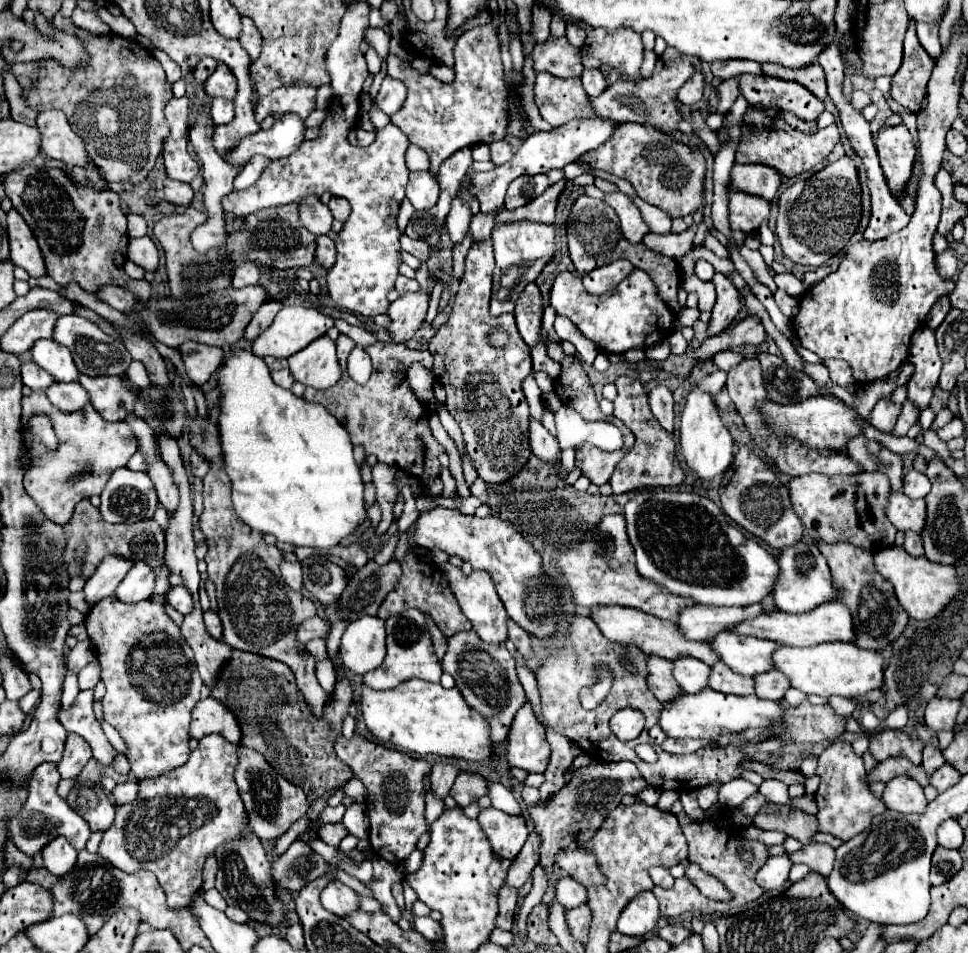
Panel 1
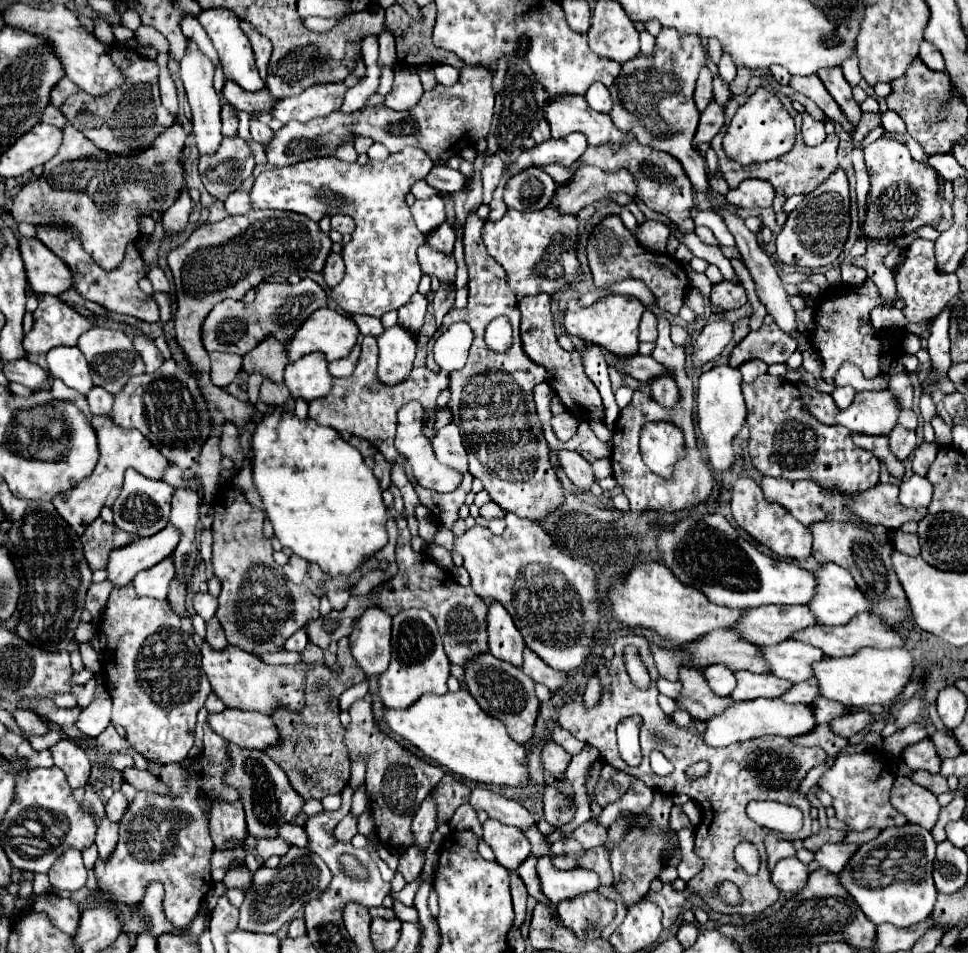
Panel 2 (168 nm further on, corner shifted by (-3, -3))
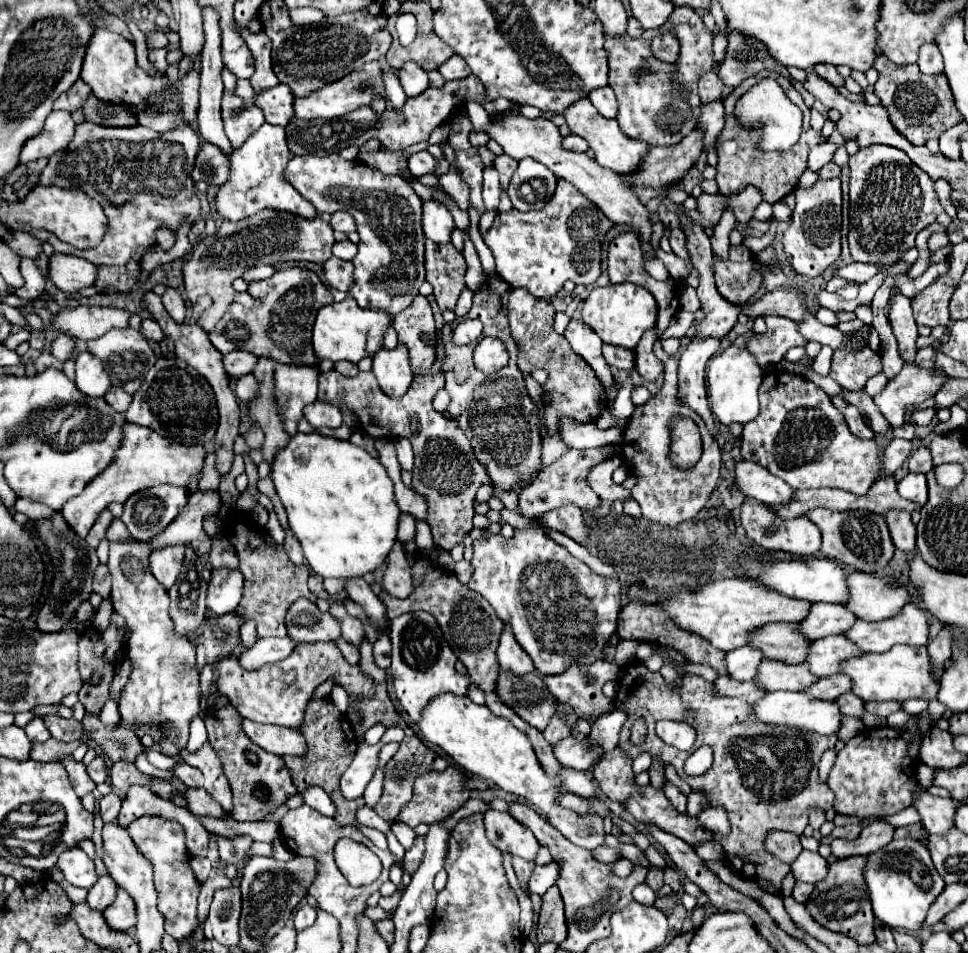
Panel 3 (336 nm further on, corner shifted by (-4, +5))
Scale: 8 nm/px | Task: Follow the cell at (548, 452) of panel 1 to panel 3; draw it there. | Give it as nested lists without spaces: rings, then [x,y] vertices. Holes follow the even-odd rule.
[[[612,456],[608,460],[602,460],[600,464],[592,466],[586,474],[586,482],[588,486],[608,504],[616,502],[616,500],[626,500],[630,498],[630,490],[624,490],[620,484],[614,484],[612,480],[612,472],[622,466],[622,460],[620,456]]]

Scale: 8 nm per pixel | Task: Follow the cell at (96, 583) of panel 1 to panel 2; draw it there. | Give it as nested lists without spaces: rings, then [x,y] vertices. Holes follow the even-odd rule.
[[[169,524],[165,530],[157,532],[151,538],[137,538],[133,544],[127,544],[125,548],[117,548],[109,554],[109,580],[113,586],[129,584],[137,572],[147,570],[161,560],[169,558],[173,550],[177,548],[181,538],[181,532],[173,524]]]

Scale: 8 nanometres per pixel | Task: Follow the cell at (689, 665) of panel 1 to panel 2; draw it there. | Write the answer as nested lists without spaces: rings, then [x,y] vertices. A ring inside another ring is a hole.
[[[713,664],[705,668],[705,678],[709,682],[709,686],[715,690],[715,694],[719,696],[729,696],[729,692],[733,692],[733,688],[737,686],[737,678],[735,672],[731,668],[727,668],[725,664]]]

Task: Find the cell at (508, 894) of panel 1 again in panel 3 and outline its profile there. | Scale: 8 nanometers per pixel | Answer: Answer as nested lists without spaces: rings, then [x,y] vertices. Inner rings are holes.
[[[512,858],[512,866],[514,866],[514,872],[516,872],[516,878],[520,882],[520,888],[524,892],[528,892],[528,880],[534,872],[534,862],[528,862],[528,860],[522,860],[522,858]]]

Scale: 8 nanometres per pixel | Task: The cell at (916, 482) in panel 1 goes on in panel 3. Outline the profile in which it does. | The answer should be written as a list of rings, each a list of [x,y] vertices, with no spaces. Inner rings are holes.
[[[908,472],[900,482],[898,482],[898,492],[900,496],[918,502],[918,504],[926,504],[928,500],[928,484],[926,484],[926,476],[924,474],[916,474],[916,472]]]

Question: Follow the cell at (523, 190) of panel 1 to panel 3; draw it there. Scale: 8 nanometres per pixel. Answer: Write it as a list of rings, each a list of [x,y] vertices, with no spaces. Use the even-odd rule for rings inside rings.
[[[530,158],[520,160],[508,186],[512,206],[520,212],[544,208],[556,190],[556,182],[556,176],[546,166]]]

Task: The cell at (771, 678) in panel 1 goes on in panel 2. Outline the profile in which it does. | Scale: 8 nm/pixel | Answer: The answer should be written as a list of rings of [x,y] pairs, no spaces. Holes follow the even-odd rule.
[[[811,678],[811,680],[805,680],[805,682],[795,684],[795,686],[793,686],[789,692],[785,692],[781,698],[783,698],[785,702],[789,702],[789,704],[797,704],[797,702],[801,702],[801,704],[813,704],[813,700],[819,698],[819,696],[821,696],[821,692],[819,692],[819,688],[817,688],[817,680]]]

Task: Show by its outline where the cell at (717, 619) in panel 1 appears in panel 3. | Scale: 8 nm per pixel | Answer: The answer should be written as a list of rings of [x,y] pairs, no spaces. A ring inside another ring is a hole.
[[[814,602],[814,604],[810,604],[810,610],[808,610],[806,618],[796,622],[796,628],[806,638],[814,640],[814,638],[822,638],[822,636],[842,634],[854,622],[856,622],[854,614],[850,614],[840,604],[828,604],[828,602],[818,604],[818,602]]]

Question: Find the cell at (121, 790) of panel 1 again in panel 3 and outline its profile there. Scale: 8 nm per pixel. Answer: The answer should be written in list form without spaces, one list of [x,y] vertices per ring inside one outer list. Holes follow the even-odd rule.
[[[110,792],[108,796],[102,796],[98,808],[100,808],[100,814],[102,814],[102,820],[104,822],[110,822],[110,820],[116,820],[118,812],[120,812],[120,804],[122,804],[122,798],[114,792]]]

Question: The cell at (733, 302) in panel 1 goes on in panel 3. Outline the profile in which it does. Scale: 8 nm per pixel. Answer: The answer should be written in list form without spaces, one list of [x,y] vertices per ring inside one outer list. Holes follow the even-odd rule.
[[[694,336],[690,338],[686,350],[682,352],[680,366],[678,366],[680,398],[702,416],[712,436],[716,434],[716,428],[714,428],[714,418],[706,400],[704,368],[706,368],[706,362],[718,352],[718,348],[720,348],[720,338]]]

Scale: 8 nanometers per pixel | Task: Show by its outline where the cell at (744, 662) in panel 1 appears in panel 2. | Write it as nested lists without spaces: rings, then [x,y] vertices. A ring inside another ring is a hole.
[[[787,640],[775,646],[761,646],[761,652],[767,664],[771,666],[771,672],[791,682],[809,680],[813,676],[811,664],[825,658],[819,648],[797,640]]]

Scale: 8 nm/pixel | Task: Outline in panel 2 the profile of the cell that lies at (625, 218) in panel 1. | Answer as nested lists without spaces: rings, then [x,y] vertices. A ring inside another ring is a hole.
[[[647,220],[645,224],[641,224],[637,228],[637,238],[639,238],[639,242],[643,242],[641,246],[645,250],[649,250],[649,252],[665,252],[669,230],[661,222]]]

